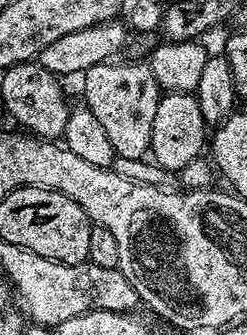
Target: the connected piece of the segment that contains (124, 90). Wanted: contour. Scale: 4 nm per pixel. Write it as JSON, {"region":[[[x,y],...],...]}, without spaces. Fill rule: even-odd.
{"region":[[[118,61],[102,62],[85,71],[81,79],[82,94],[86,97],[83,98],[84,105],[92,112],[92,116],[96,116],[96,120],[100,120],[104,133],[119,159],[147,157],[160,87],[145,61]]]}

